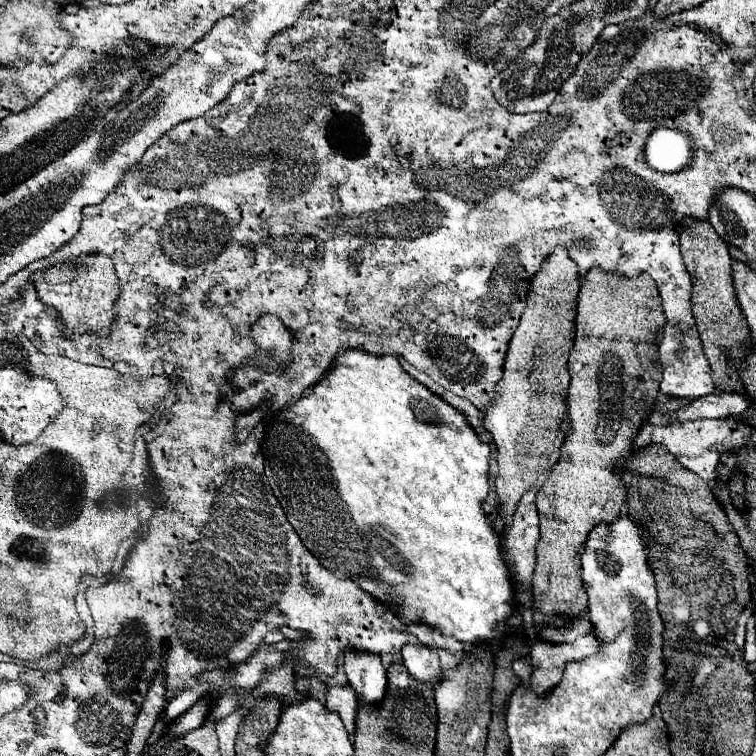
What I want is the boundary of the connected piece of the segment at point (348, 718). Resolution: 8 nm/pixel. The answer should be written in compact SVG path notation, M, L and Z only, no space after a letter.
M350 685L344 687L326 687L326 707L330 711L336 711L350 735L354 735L354 719L356 719L356 693L350 689Z

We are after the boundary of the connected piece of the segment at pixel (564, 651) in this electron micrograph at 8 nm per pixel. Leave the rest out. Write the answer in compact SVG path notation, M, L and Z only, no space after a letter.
M592 633L576 639L574 643L560 643L560 645L534 641L530 651L532 691L536 695L546 695L552 687L556 687L556 683L560 683L566 661L580 661L594 653L598 653L598 639Z

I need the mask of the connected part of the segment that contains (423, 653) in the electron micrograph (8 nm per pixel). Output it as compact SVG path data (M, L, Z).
M404 645L402 647L402 659L404 665L408 667L410 675L422 683L438 685L438 675L440 675L440 663L438 663L438 653L432 647L426 645Z

